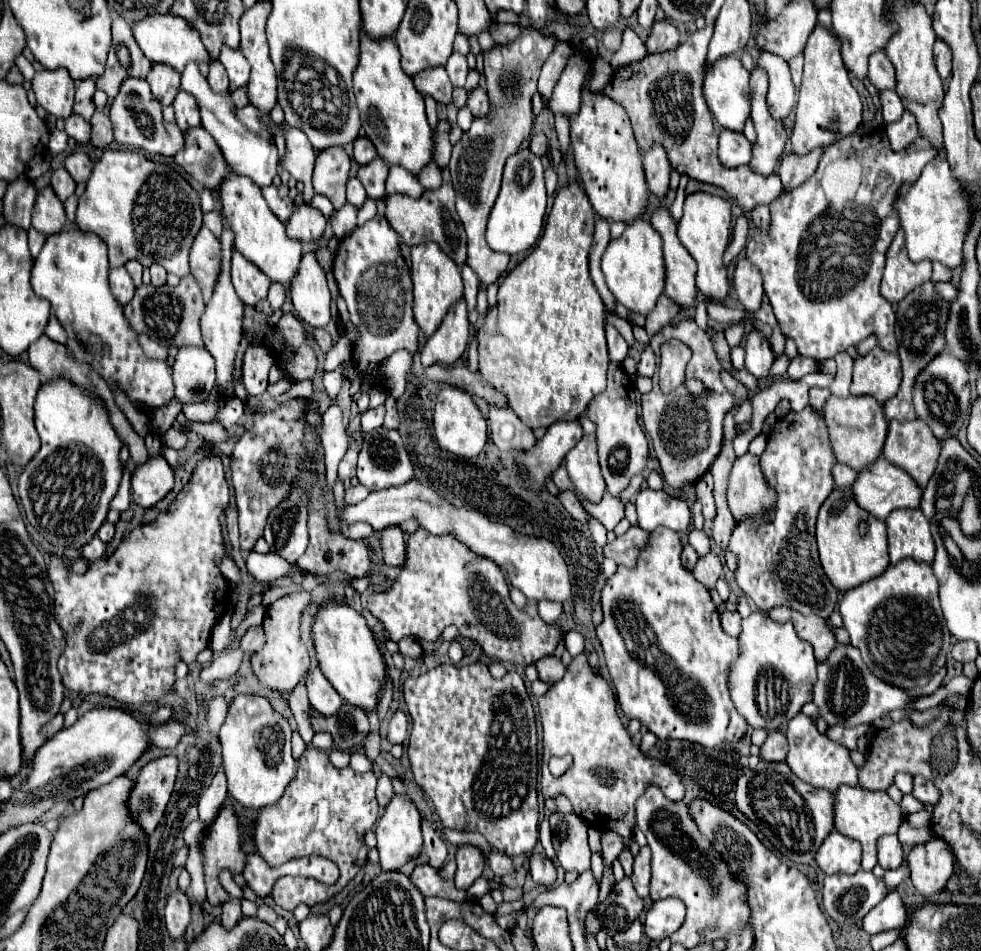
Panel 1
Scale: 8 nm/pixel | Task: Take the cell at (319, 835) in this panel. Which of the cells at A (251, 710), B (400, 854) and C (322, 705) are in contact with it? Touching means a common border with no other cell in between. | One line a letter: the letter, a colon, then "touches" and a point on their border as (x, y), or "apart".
A: touches (284, 790)
B: touches (377, 820)
C: apart

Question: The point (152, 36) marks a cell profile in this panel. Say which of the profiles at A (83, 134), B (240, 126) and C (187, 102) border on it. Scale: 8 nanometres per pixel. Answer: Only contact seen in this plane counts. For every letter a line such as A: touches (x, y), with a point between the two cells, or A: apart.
A: apart
B: touches (188, 63)
C: apart

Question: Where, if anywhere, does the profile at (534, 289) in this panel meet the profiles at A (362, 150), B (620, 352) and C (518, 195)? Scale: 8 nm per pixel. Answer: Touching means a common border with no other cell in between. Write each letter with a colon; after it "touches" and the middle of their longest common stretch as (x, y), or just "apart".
A: apart
B: touches (606, 342)
C: touches (536, 241)

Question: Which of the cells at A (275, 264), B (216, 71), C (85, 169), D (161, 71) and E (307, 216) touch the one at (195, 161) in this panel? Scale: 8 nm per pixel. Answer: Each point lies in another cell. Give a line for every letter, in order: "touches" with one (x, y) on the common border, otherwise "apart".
A: touches (218, 191)
B: apart
C: apart
D: apart
E: apart

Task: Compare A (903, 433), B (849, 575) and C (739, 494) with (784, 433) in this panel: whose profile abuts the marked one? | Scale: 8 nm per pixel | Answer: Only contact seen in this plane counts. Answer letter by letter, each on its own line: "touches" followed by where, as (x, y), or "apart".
A: apart
B: touches (816, 544)
C: touches (770, 486)

